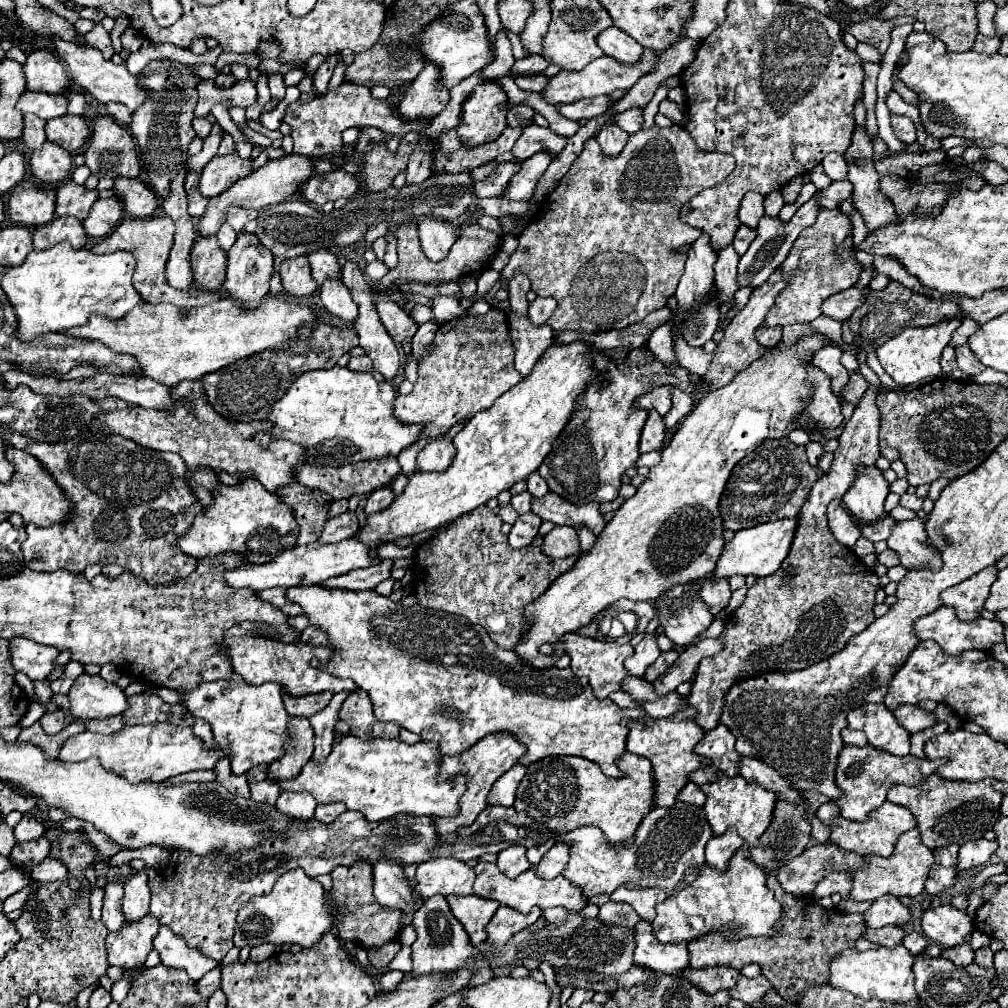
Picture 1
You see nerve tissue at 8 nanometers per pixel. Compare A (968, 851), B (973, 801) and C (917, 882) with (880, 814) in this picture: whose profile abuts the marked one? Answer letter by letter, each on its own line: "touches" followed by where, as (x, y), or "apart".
A: apart
B: touches (905, 807)
C: touches (895, 845)

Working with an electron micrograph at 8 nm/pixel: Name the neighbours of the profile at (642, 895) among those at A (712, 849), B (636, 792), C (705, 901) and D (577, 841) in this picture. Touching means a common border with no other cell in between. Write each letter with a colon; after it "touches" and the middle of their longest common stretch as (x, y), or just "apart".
A: apart
B: apart
C: touches (655, 909)
D: touches (641, 887)

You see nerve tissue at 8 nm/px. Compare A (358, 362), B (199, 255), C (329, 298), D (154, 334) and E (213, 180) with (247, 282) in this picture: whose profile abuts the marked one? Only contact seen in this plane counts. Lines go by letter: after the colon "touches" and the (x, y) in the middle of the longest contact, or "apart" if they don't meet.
A: apart
B: touches (225, 269)
C: apart
D: touches (235, 299)
E: apart

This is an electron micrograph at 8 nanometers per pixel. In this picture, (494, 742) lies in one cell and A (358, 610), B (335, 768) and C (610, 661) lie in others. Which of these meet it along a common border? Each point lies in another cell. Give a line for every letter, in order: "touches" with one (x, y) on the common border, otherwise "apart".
A: touches (491, 733)
B: touches (452, 778)
C: apart

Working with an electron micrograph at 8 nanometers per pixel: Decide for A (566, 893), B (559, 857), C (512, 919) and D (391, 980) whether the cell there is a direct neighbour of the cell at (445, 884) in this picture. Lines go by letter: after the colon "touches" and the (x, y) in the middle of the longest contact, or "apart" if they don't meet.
A: touches (474, 880)
B: apart
C: apart
D: apart

